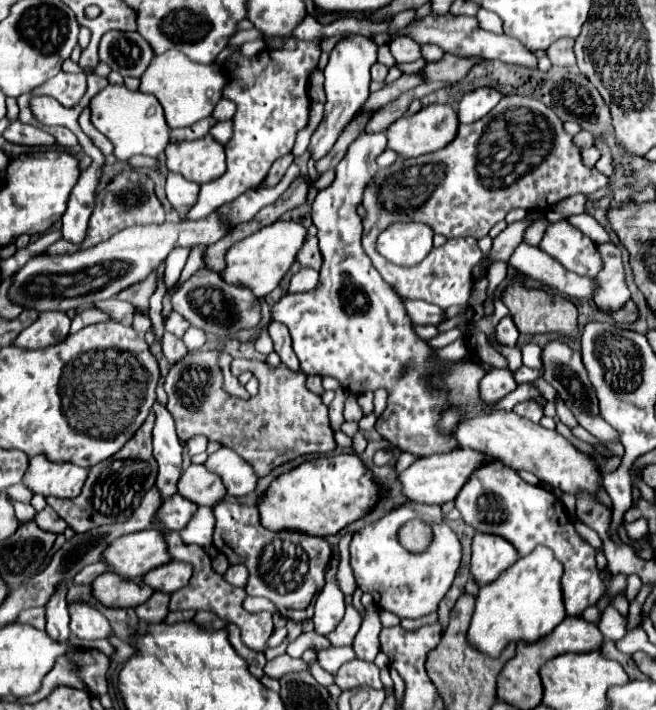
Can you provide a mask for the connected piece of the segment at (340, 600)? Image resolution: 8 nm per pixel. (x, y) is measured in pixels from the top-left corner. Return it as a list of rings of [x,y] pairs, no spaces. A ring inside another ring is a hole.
[[[332,544],[330,550],[332,550],[332,558],[326,566],[326,584],[314,604],[314,616],[312,616],[316,634],[324,634],[324,636],[330,634],[338,626],[338,622],[342,620],[344,608],[346,608],[344,592],[340,590],[338,580],[336,580],[336,572],[338,572],[338,564],[340,564],[338,544]]]

